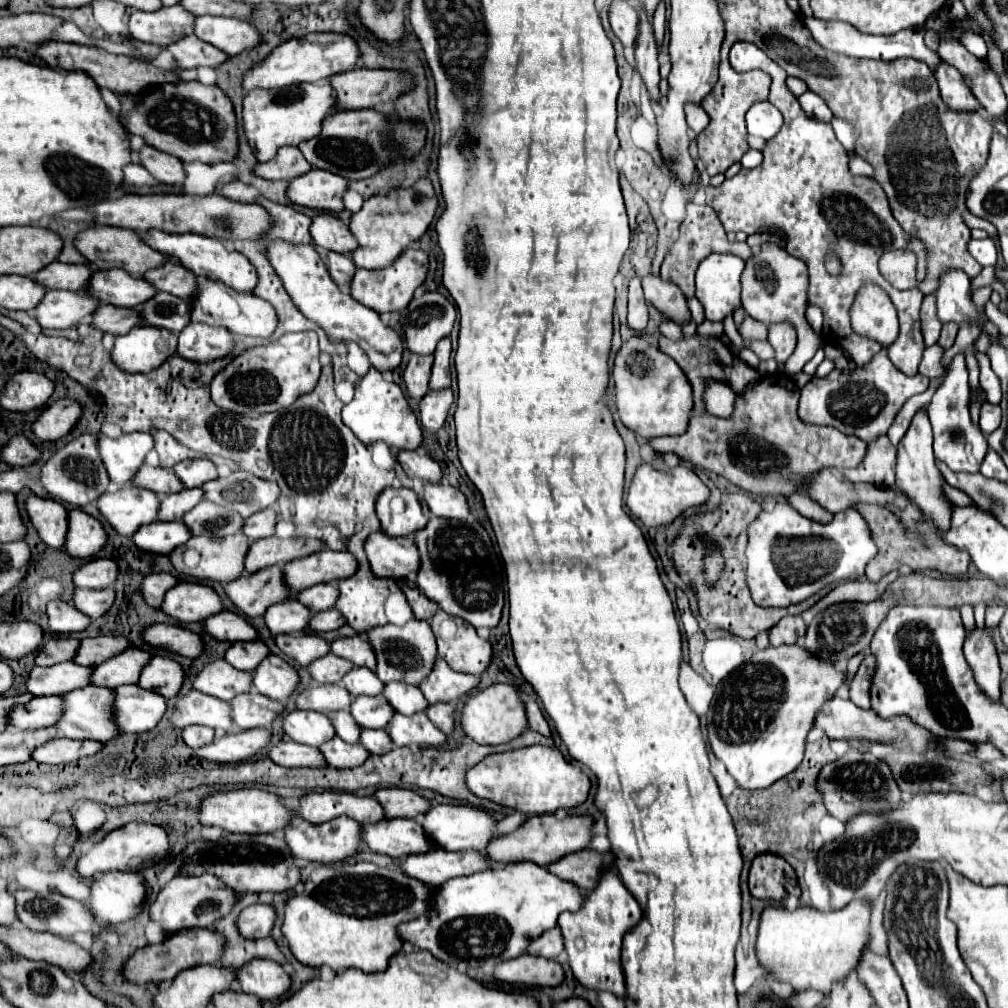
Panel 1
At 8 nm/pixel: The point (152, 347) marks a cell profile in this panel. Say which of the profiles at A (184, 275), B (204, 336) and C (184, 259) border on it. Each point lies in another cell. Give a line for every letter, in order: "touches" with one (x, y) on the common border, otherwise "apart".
A: apart
B: touches (176, 344)
C: apart

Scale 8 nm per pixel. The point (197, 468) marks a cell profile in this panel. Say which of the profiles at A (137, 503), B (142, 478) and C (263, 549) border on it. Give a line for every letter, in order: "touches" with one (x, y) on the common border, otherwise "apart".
A: apart
B: touches (178, 478)
C: apart

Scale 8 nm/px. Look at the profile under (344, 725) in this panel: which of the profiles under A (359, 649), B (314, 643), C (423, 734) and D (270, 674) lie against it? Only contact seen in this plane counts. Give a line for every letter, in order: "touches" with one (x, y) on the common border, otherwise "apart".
A: apart
B: apart
C: apart
D: apart

